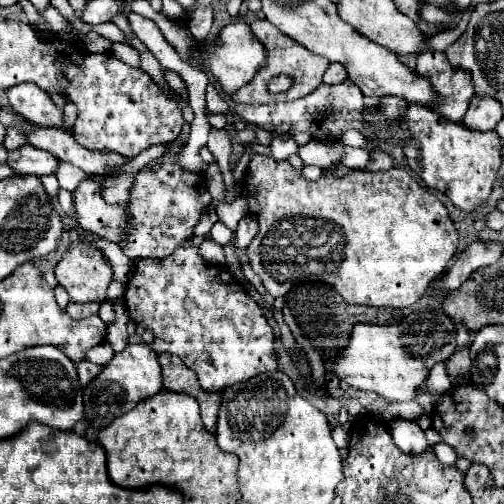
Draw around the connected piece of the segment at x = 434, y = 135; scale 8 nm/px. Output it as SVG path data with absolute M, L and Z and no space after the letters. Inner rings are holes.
M408 102L408 108L400 118L406 118L404 126L410 132L410 142L406 140L402 144L408 166L424 180L428 188L444 192L454 206L468 212L490 196L502 164L502 140L496 130L476 132L464 128L462 124L444 120L426 106L412 102Z

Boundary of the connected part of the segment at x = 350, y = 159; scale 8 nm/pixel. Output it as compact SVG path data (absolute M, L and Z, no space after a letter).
M344 148L344 154L342 154L342 164L348 166L348 168L364 168L370 160L370 154L368 150L362 150L362 148Z

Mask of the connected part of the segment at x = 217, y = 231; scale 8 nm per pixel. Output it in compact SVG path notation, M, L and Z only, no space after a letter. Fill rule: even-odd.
M220 220L212 226L210 236L212 236L212 240L214 240L216 244L220 244L220 246L224 246L224 244L228 244L228 242L232 240L232 232L230 232L230 230L220 222Z

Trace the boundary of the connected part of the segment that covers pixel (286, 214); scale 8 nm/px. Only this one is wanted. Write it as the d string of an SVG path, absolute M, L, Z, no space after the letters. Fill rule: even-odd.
M254 156L248 164L246 182L254 184L254 194L250 192L248 200L254 202L252 212L260 222L260 232L248 246L250 266L274 298L286 296L296 282L320 280L332 284L348 304L406 308L424 296L428 284L446 270L450 258L458 250L458 232L444 204L402 168L386 172L352 172L344 178L322 176L310 182L286 160Z

